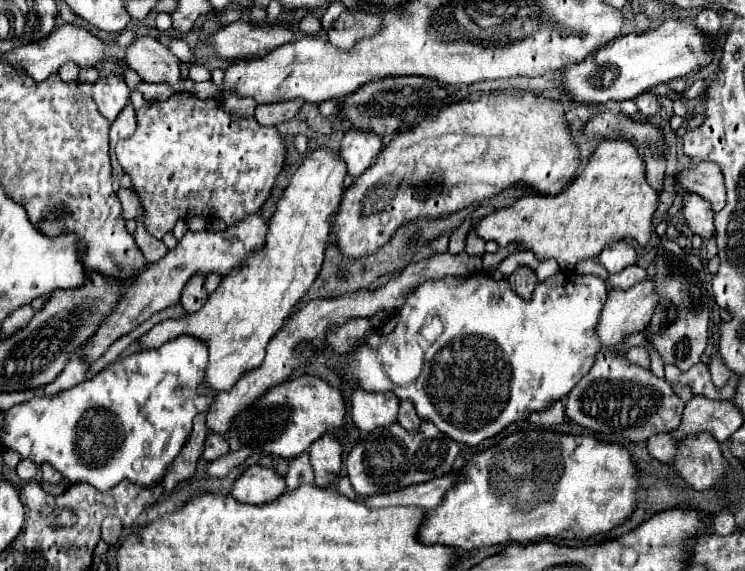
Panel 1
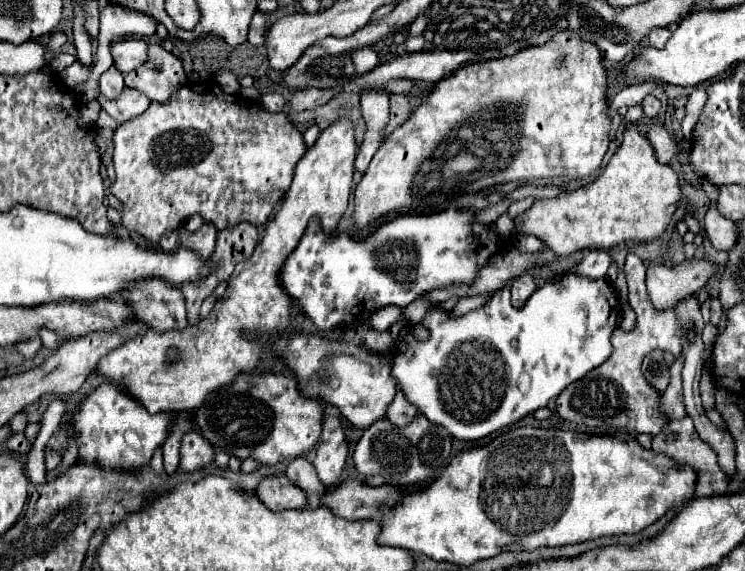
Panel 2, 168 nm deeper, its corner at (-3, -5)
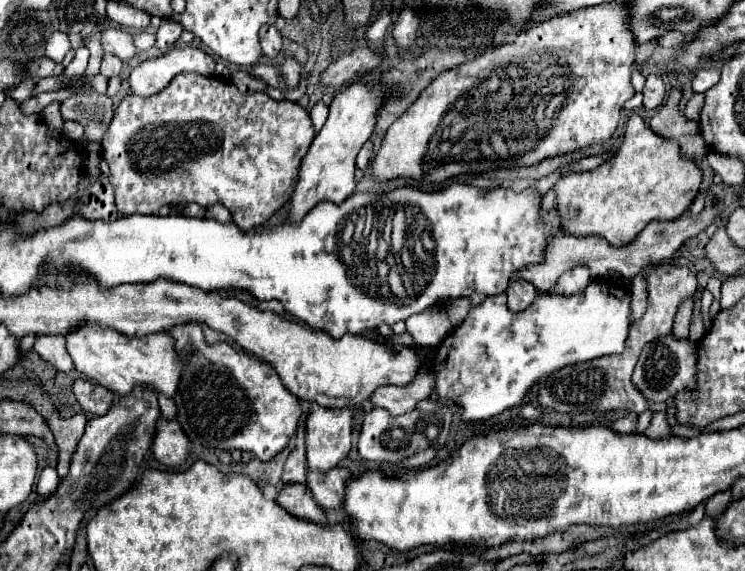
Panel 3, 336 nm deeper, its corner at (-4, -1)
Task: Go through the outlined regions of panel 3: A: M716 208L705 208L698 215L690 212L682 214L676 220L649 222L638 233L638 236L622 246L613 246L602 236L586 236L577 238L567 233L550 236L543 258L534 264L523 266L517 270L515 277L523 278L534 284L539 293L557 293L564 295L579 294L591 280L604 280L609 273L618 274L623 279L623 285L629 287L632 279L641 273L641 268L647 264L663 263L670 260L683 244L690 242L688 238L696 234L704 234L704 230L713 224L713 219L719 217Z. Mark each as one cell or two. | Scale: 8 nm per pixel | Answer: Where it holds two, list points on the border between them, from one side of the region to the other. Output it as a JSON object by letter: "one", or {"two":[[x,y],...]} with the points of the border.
{"A":{"two":[[593,279],[589,269],[581,263],[567,269],[556,280],[552,291]]}}

